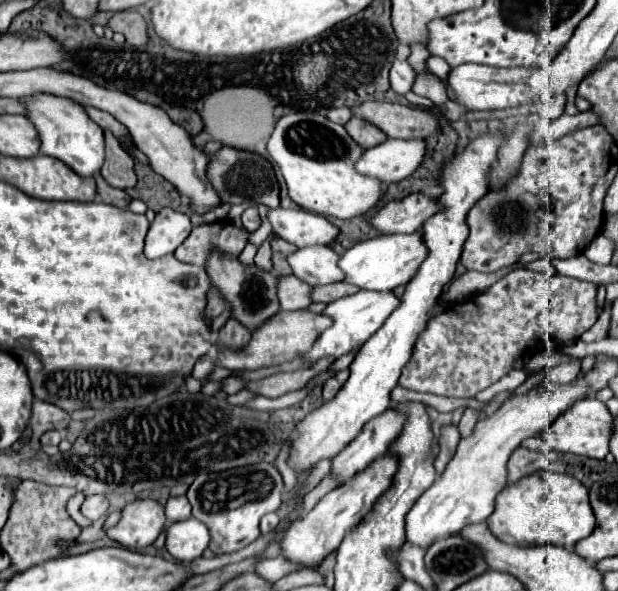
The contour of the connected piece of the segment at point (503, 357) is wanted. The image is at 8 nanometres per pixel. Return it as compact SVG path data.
M518 268L478 296L430 320L418 334L398 384L436 396L474 398L508 374L514 360L532 346L534 338L550 334L556 344L568 344L590 328L596 318L596 286L592 282Z

